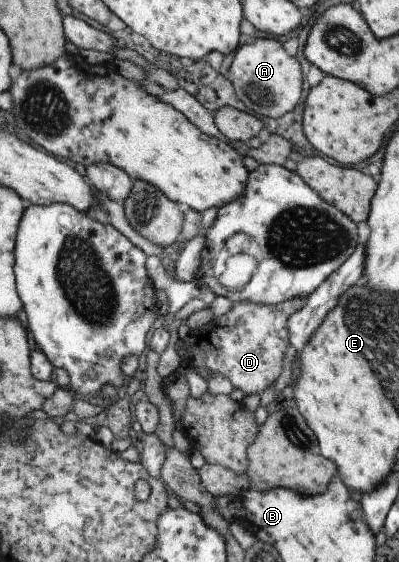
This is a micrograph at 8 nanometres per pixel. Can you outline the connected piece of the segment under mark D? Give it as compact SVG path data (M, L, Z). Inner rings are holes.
M294 297L291 300L282 302L278 305L266 305L266 304L253 304L252 302L233 302L232 310L229 313L226 313L226 315L223 315L221 317L214 317L214 320L206 325L204 328L200 330L193 331L191 335L186 339L182 340L183 343L186 345L186 359L182 359L182 362L186 364L193 365L198 370L198 373L204 377L206 381L207 380L207 370L215 371L219 373L223 373L228 379L230 379L231 383L233 384L233 387L240 388L243 391L244 396L247 396L248 394L258 394L259 396L262 394L262 392L272 383L272 381L276 381L278 376L280 375L282 371L282 359L284 357L284 353L286 351L286 348L289 343L289 335L288 330L286 327L288 318L293 314L296 313L305 303L307 302L307 298L305 301L300 301L298 297Z

